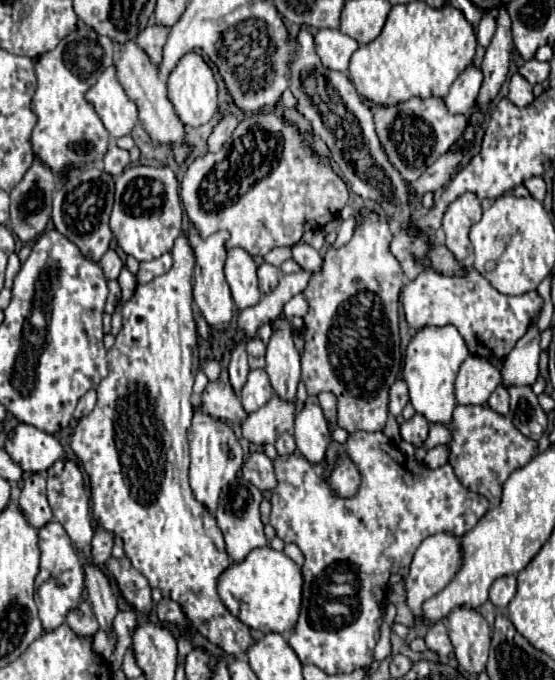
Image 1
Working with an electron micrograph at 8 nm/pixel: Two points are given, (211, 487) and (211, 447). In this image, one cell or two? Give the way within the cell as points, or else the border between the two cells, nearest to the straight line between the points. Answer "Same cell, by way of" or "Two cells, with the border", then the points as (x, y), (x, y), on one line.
Same cell, by way of (217, 467)

